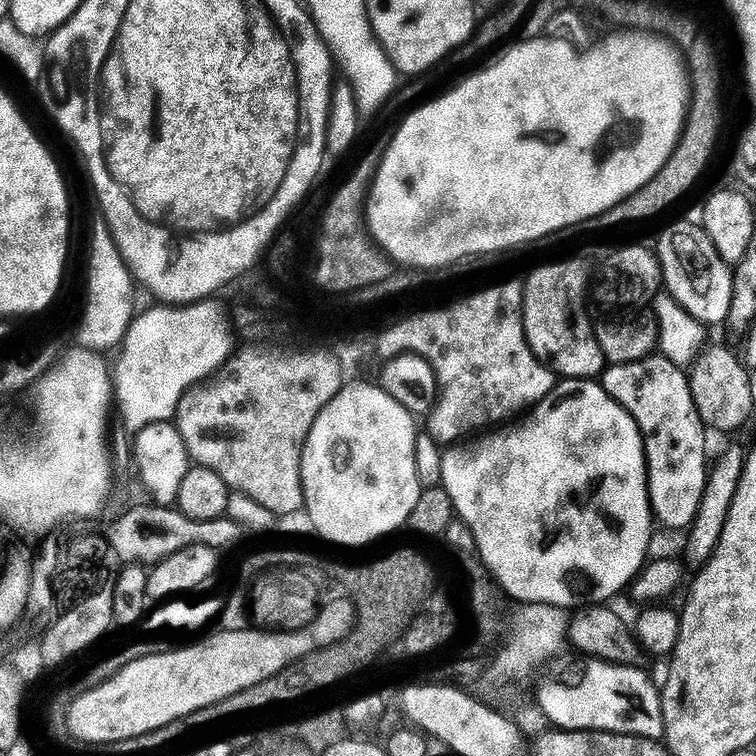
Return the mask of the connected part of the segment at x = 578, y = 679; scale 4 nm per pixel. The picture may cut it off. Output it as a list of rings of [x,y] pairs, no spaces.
[[[578,659],[565,664],[553,663],[539,673],[534,700],[545,711],[549,725],[570,732],[617,732],[657,742],[664,740],[662,692],[657,685],[656,688],[652,685],[643,667]]]

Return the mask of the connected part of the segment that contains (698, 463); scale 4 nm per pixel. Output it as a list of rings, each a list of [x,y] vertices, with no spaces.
[[[653,354],[644,360],[605,367],[602,383],[610,398],[617,400],[632,415],[643,433],[644,458],[648,461],[648,496],[652,500],[655,519],[659,523],[661,520],[668,528],[691,529],[699,517],[700,509],[704,506],[704,495],[708,490],[710,459],[708,460],[709,433],[695,408],[685,369],[679,368],[662,354]]]

